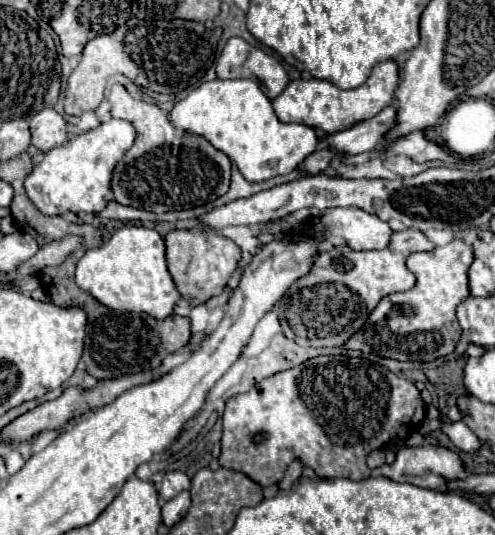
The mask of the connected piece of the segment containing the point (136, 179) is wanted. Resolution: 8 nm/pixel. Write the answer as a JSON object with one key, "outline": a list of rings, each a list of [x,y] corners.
{"outline":[[[122,84],[112,86],[108,102],[112,116],[132,122],[138,134],[134,146],[114,168],[112,192],[116,202],[150,212],[170,212],[214,202],[228,192],[230,158],[224,152],[216,150],[202,136],[176,130],[156,104],[132,98]]]}

